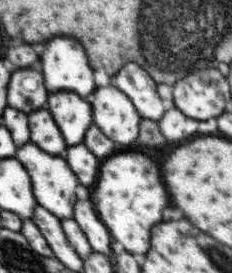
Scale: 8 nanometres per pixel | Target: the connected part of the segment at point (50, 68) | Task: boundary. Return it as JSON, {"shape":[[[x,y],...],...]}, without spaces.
{"shape":[[[51,39],[41,53],[41,65],[45,79],[49,79],[49,91],[75,91],[82,98],[94,93],[93,71],[79,41]]]}

